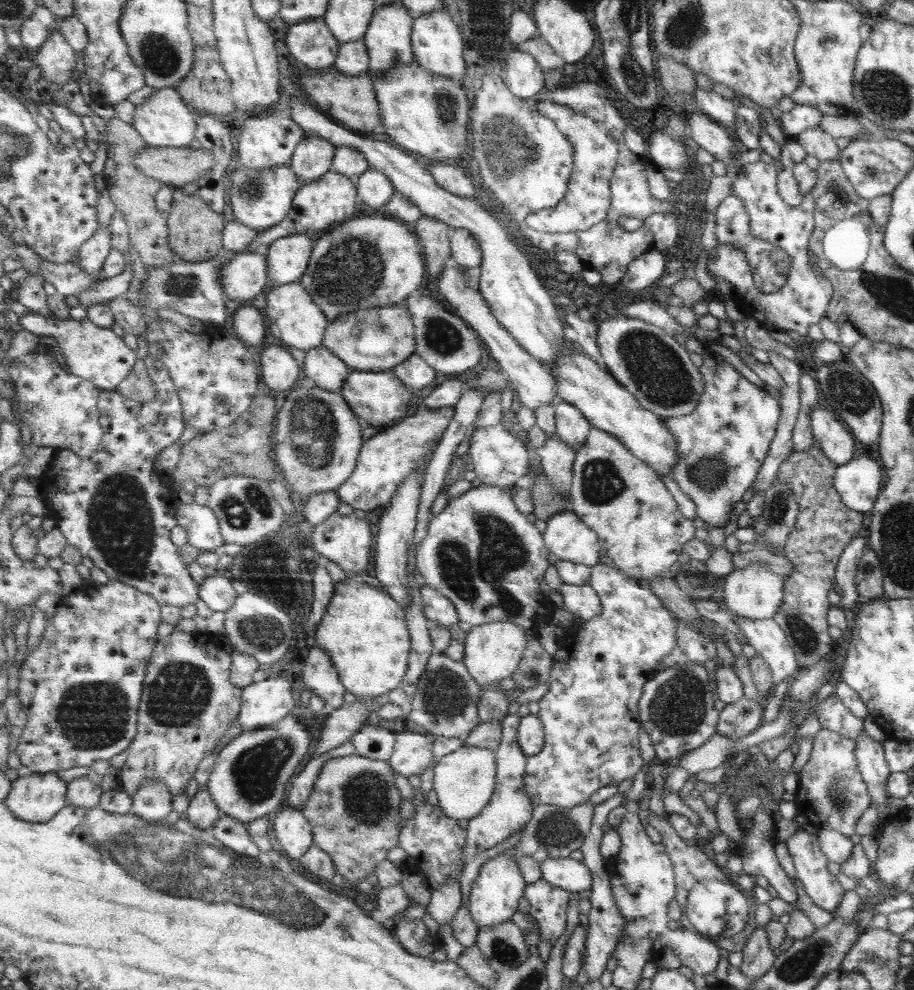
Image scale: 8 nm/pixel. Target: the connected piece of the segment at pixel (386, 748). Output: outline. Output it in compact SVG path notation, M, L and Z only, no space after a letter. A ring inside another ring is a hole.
M365 724L350 741L355 745L357 755L389 761L394 753L396 733L377 725Z

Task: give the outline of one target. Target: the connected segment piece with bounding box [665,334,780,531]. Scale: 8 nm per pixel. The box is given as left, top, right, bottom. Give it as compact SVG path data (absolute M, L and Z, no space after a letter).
M703 334L705 351L699 369L706 381L706 391L698 407L690 415L665 418L678 440L680 461L674 466L673 479L697 504L697 517L707 524L708 531L727 524L729 518L725 516L731 514L733 504L741 501L745 490L752 486L774 438L780 411L777 399L747 381L711 351L709 345L713 341L717 341L715 334Z

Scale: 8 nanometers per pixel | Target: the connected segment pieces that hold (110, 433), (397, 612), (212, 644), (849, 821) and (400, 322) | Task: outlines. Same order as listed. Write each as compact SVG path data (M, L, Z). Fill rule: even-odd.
M152 354L147 355L144 362L147 366L147 372L152 376L155 386L157 387L157 398L151 402L143 402L131 398L127 399L126 396L121 396L121 394L115 390L102 390L98 407L100 412L100 423L104 430L104 437L97 454L90 456L90 458L81 458L78 453L73 452L73 450L60 449L51 470L46 472L45 477L42 477L39 489L43 500L47 502L47 508L50 511L50 516L55 521L55 526L65 536L68 542L67 544L76 547L84 557L91 559L97 568L103 570L107 574L109 580L121 581L131 585L133 588L138 588L141 592L155 597L155 600L158 600L160 605L171 605L183 608L188 604L196 604L199 602L200 586L195 582L193 576L191 576L185 562L181 560L179 547L175 546L173 540L171 540L171 528L178 526L178 507L182 504L181 499L179 499L179 488L175 488L175 484L170 482L170 475L155 468L154 464L157 463L157 458L161 452L175 444L179 438L183 436L183 430L185 430L186 424L184 423L182 399L181 396L179 396L178 388L176 388L174 380L171 378L170 369L166 367L166 364L163 364L162 360L159 360Z
M347 576L336 583L335 594L329 603L327 616L315 632L315 645L327 650L333 664L341 674L348 692L358 698L383 696L399 688L406 679L412 647L410 629L407 628L406 609L386 592L370 586L359 578Z
M176 629L173 630L169 636L159 638L158 644L154 650L154 655L148 666L142 699L138 710L138 734L135 737L134 743L125 750L127 752L125 753L126 760L120 769L121 780L119 782L119 787L131 796L135 796L135 793L142 787L143 783L146 783L147 779L159 779L163 781L169 787L173 796L185 793L187 784L189 784L188 780L191 780L193 776L195 777L199 764L203 762L202 760L205 759L207 755L216 751L216 748L220 746L222 740L226 738L226 732L230 731L230 728L234 726L234 720L240 716L244 689L235 686L235 684L231 682L232 653L226 651L223 645L221 645L221 640L222 636L215 634L208 634L206 632L186 634Z
M821 728L811 741L809 759L797 774L798 781L793 801L797 812L815 828L830 828L850 837L857 819L871 805L865 783L857 772L855 743L826 728Z
M407 304L351 312L328 323L324 345L357 371L391 372L416 352L416 330Z

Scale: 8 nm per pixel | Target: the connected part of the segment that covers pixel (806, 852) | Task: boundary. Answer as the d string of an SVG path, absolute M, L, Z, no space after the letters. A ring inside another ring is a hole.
M798 827L785 840L796 878L803 885L811 902L823 910L833 912L844 893L833 875L827 871L825 855L820 851L818 838Z

